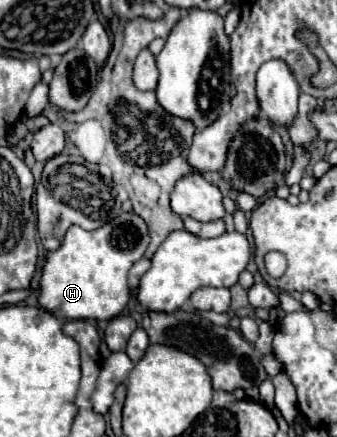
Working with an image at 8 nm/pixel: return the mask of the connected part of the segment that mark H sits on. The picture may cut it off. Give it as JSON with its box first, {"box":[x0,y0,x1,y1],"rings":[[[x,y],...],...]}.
{"box":[37,212,147,320],"rings":[[[133,212],[121,214],[93,232],[71,226],[61,246],[51,252],[43,264],[37,296],[39,306],[57,318],[69,320],[111,320],[119,316],[129,300],[129,268],[145,254],[147,244],[147,226]]]}

